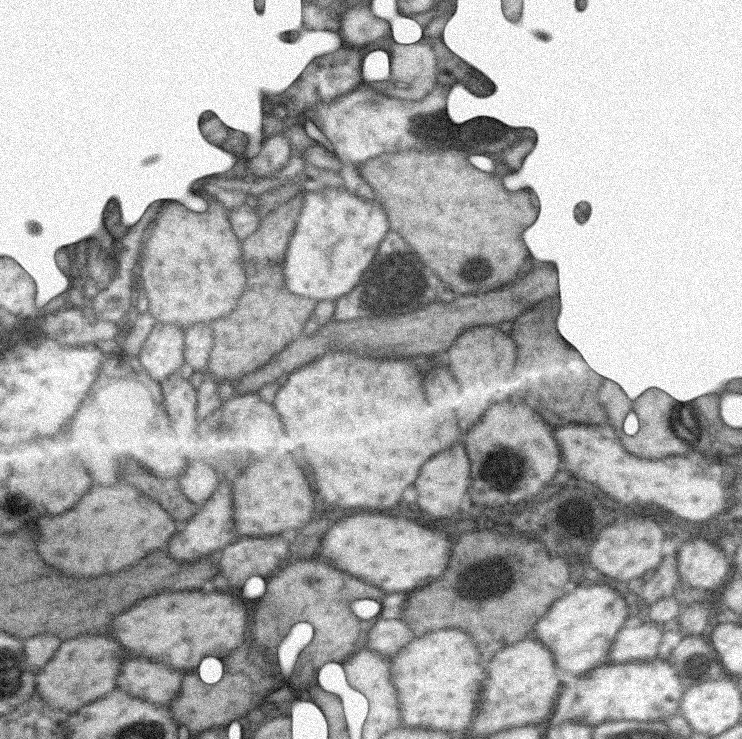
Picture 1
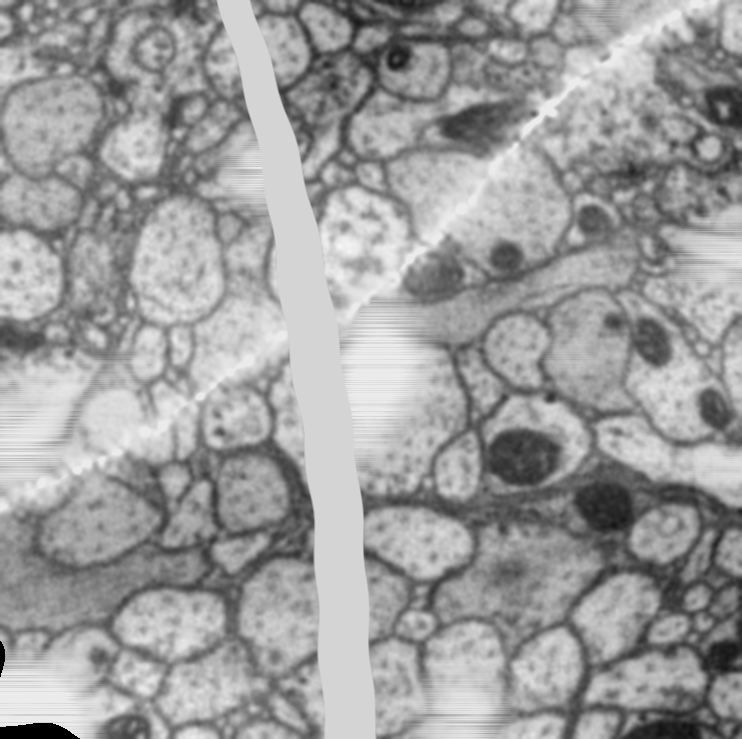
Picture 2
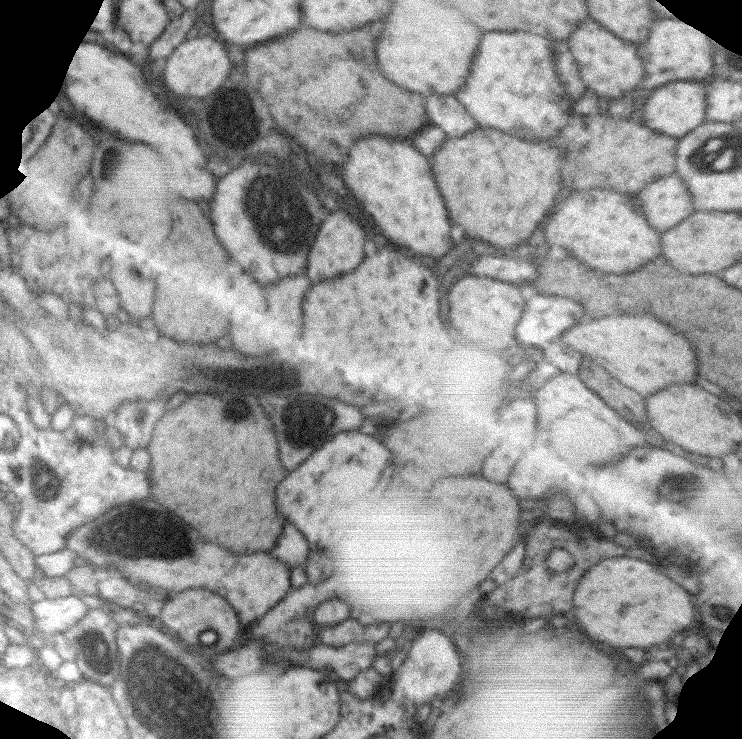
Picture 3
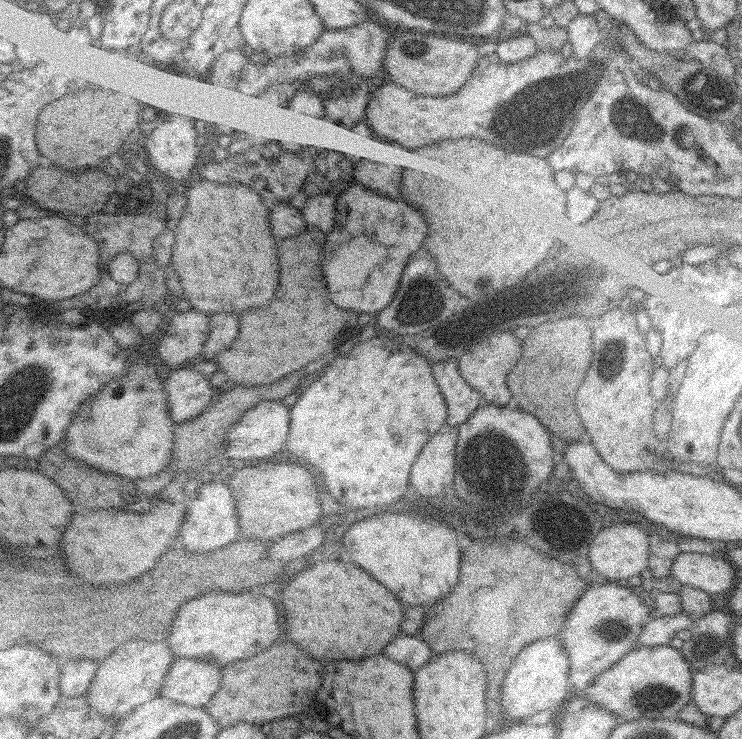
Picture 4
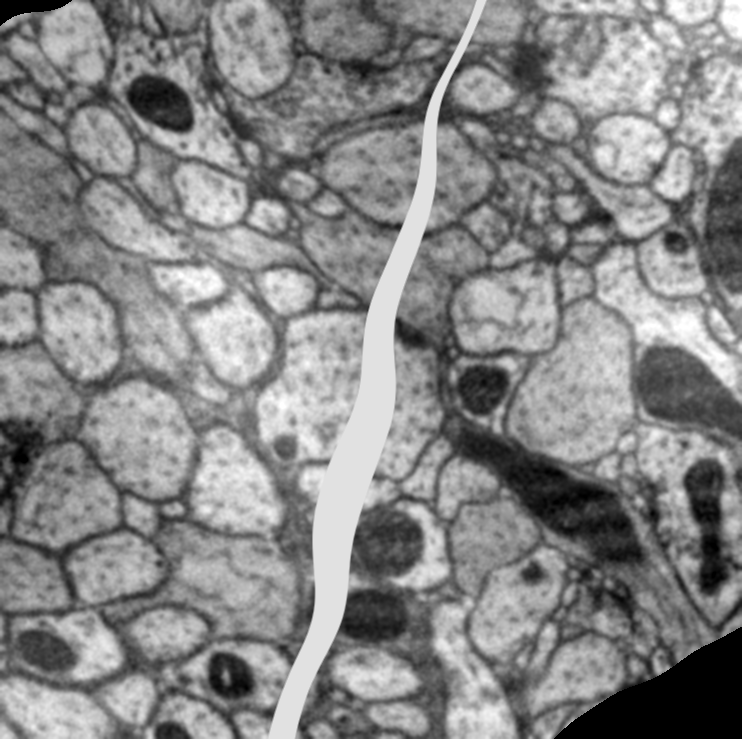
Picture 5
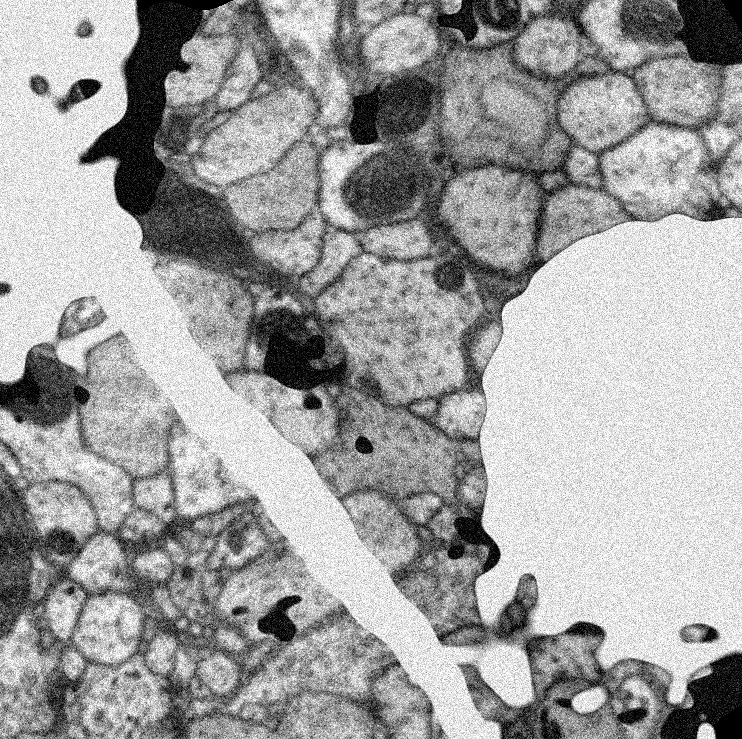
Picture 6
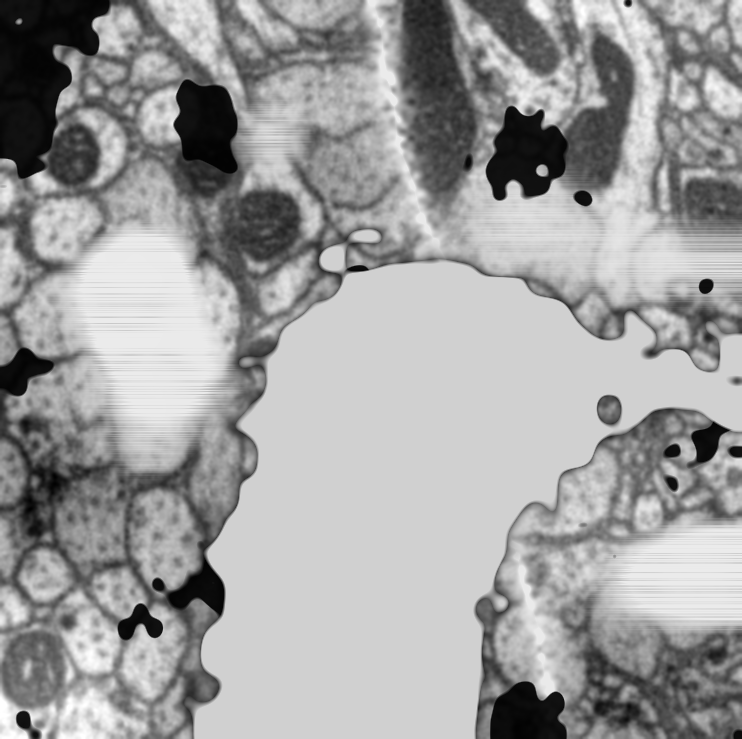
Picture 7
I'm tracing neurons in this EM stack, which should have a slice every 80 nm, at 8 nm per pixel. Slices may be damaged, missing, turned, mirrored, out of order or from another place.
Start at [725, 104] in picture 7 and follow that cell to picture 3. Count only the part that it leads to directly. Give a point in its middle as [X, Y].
[53, 614]

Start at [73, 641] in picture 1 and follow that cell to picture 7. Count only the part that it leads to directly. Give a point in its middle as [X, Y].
[153, 646]

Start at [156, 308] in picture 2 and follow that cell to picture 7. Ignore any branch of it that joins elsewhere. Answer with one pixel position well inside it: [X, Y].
[566, 490]

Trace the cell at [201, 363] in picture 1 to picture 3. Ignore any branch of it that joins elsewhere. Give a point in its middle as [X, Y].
[496, 466]

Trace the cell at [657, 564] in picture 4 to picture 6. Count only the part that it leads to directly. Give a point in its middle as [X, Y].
[375, 5]

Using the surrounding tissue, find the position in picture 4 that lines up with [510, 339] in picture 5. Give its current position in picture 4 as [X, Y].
[399, 258]

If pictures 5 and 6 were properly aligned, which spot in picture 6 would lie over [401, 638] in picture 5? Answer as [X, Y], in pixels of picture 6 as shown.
[386, 88]

